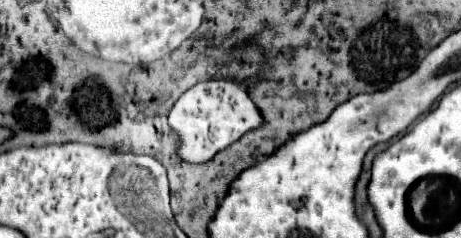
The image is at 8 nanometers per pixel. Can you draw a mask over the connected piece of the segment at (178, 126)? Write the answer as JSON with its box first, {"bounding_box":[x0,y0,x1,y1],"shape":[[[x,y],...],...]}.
{"bounding_box":[169,80,263,164],"shape":[[[207,80],[189,88],[169,112],[169,126],[177,140],[177,156],[183,162],[205,164],[219,150],[235,144],[243,134],[259,128],[263,118],[241,84],[233,80]]]}

